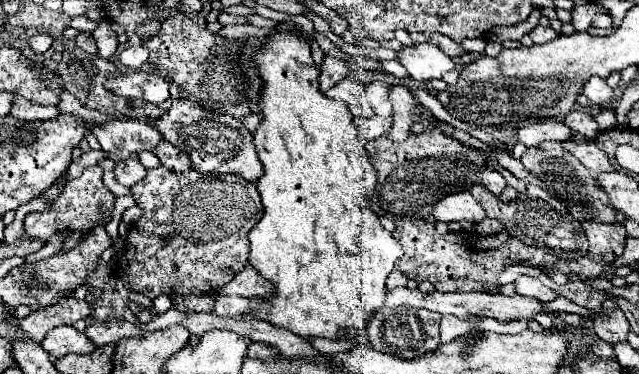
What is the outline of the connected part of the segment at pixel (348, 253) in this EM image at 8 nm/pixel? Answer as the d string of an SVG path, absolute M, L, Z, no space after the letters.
M277 32L275 36L271 36L271 40L257 52L255 56L255 62L257 62L257 70L259 70L259 76L263 78L263 92L261 92L261 102L259 102L259 108L261 108L261 114L265 116L261 126L255 130L255 148L257 148L257 156L263 164L263 170L265 174L259 178L257 182L257 190L261 194L261 202L263 202L263 218L253 226L253 230L249 232L249 262L251 266L265 278L269 280L273 286L275 286L275 292L269 296L269 298L263 298L261 302L253 302L249 298L235 298L235 296L221 296L215 300L215 312L217 316L241 316L241 314L255 314L259 320L265 320L273 326L281 326L281 328L287 328L289 332L301 336L303 340L311 340L311 338L327 338L327 340L339 340L343 338L343 330L347 328L357 328L361 332L367 330L367 322L371 318L373 312L377 312L383 302L385 302L385 294L387 294L387 288L385 288L385 280L389 276L389 272L393 270L395 266L395 260L401 258L403 250L401 250L401 244L391 236L391 232L387 232L377 214L371 210L369 206L369 194L371 190L375 188L377 184L377 172L371 164L371 158L367 154L367 150L363 148L363 140L359 138L357 134L357 128L353 126L353 116L349 114L345 102L339 102L339 100L329 100L327 96L323 96L319 92L319 68L317 64L313 62L311 58L311 50L309 50L309 44L291 34L291 32Z

